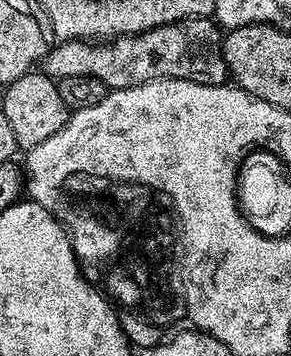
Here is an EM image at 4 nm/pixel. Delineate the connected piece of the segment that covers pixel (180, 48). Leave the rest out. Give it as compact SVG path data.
M188 17L184 21L154 27L145 33L130 33L117 37L111 43L97 43L92 39L61 40L44 56L42 69L53 79L70 75L94 75L94 79L102 79L102 83L107 85L109 90L129 89L147 81L159 81L161 77L173 77L179 81L193 81L203 85L223 85L229 80L229 76L220 50L221 40L222 33L215 20L208 17Z

